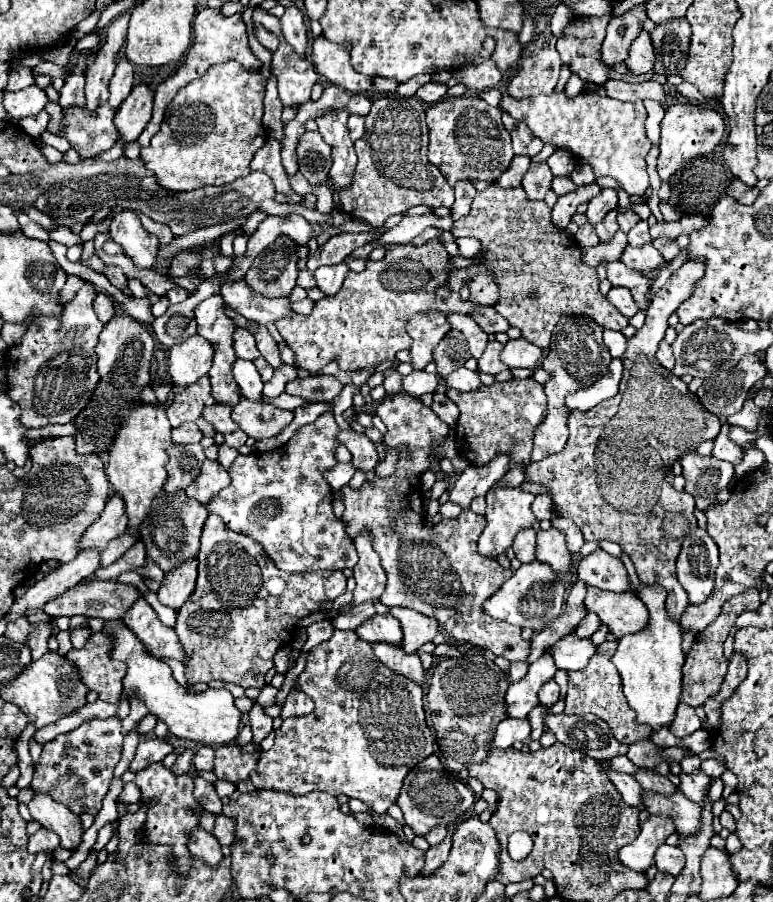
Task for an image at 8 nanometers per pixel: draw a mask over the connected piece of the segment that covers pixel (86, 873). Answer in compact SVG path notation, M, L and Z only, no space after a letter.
M94 849L91 850L88 858L78 866L78 868L71 871L81 878L89 879L92 875L92 870L94 870L97 863L98 852Z

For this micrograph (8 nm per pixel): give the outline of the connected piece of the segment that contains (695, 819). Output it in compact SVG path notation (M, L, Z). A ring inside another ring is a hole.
M642 790L642 804L650 814L670 816L676 824L676 830L684 836L694 834L700 828L700 804L688 800L680 790L676 790L672 796Z

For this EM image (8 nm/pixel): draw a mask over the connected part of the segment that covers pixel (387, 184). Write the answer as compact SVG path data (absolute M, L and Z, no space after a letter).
M386 96L372 104L366 116L366 134L356 140L358 166L352 186L340 192L342 210L348 216L362 218L380 228L388 216L406 212L412 206L446 206L454 204L454 188L434 168L428 158L428 128L424 122L424 102L416 96Z

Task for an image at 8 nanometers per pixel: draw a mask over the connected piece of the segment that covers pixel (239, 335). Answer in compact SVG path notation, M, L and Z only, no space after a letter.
M238 328L234 332L234 350L236 350L236 356L238 358L244 358L244 360L256 360L260 356L256 344L254 344L254 336L244 330L244 328Z

